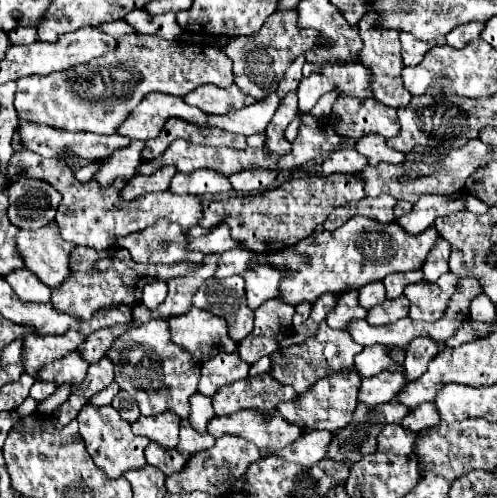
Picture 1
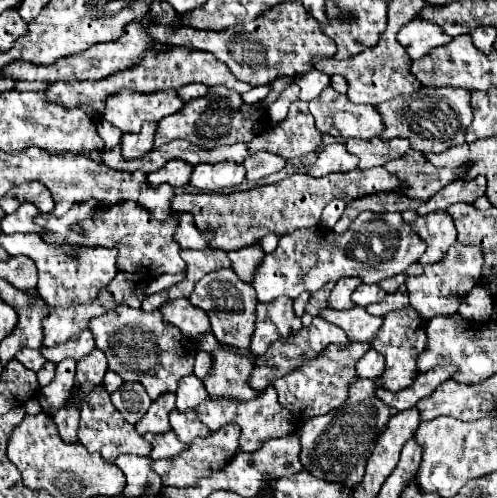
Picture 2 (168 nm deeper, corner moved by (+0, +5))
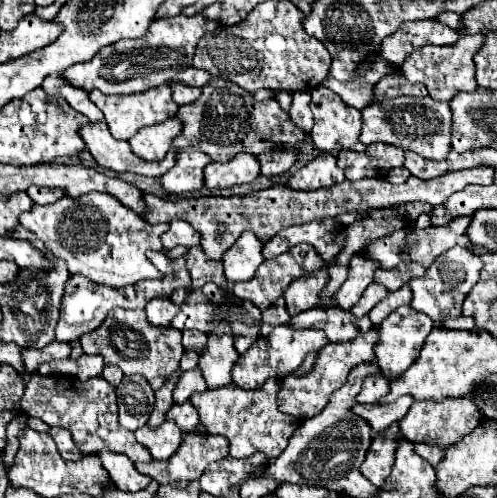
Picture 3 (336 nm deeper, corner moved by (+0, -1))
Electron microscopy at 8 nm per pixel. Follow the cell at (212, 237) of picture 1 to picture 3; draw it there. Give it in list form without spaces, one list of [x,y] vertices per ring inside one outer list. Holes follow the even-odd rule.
[[[174,219],[170,221],[170,229],[162,235],[162,245],[164,249],[172,249],[176,245],[184,245],[184,247],[194,247],[200,243],[200,233],[186,221]]]

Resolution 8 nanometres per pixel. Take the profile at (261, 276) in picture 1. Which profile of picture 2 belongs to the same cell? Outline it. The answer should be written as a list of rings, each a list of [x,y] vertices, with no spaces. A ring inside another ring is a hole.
[[[250,245],[250,247],[244,247],[244,249],[236,249],[236,251],[230,251],[228,257],[232,259],[232,269],[234,273],[246,281],[246,283],[252,283],[254,281],[254,275],[264,259],[264,251],[260,245]]]

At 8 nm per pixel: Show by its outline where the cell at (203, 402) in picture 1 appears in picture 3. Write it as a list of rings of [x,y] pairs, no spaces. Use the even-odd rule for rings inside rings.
[[[196,367],[194,371],[184,371],[174,387],[174,401],[176,403],[184,403],[190,399],[192,393],[196,391],[206,391],[206,381],[204,381],[204,375],[200,371],[200,367]]]

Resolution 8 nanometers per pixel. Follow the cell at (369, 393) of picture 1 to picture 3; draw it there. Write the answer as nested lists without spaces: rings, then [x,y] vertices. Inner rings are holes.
[[[402,305],[398,307],[392,315],[388,315],[384,319],[384,323],[378,327],[380,331],[380,341],[376,343],[374,351],[376,351],[376,359],[378,365],[384,369],[388,379],[394,379],[396,375],[400,375],[402,371],[406,371],[418,357],[426,337],[430,335],[430,331],[434,329],[434,321],[428,319],[426,315],[420,315],[416,309],[412,309],[410,305]]]

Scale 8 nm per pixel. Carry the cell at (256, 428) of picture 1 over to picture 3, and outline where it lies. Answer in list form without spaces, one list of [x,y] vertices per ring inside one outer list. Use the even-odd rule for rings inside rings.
[[[268,379],[256,391],[244,391],[236,387],[236,383],[230,383],[228,387],[196,393],[192,395],[190,401],[198,409],[200,421],[206,425],[208,433],[224,435],[228,439],[232,457],[244,459],[256,451],[262,451],[270,459],[276,459],[284,451],[290,435],[298,427],[298,421],[294,417],[278,411],[278,405],[276,405],[278,391],[280,391],[280,379]]]

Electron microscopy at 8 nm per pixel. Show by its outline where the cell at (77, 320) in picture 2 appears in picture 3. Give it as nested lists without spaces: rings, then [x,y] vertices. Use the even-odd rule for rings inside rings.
[[[166,249],[162,251],[148,251],[148,259],[154,263],[156,269],[164,275],[162,279],[146,279],[136,285],[124,285],[124,287],[108,287],[100,283],[92,283],[90,279],[84,279],[82,275],[70,275],[64,287],[64,299],[62,299],[62,309],[60,309],[60,319],[56,325],[56,339],[72,343],[80,339],[84,333],[94,331],[100,327],[100,323],[108,317],[108,313],[114,307],[126,307],[126,309],[142,309],[148,299],[154,299],[156,295],[160,297],[170,297],[176,289],[190,289],[190,273],[186,269],[184,257],[172,259]]]

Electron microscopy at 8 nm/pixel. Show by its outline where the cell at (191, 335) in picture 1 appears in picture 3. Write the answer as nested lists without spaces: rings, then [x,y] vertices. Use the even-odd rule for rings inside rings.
[[[152,299],[148,301],[148,305],[144,307],[146,311],[146,317],[152,325],[162,325],[162,327],[168,327],[170,321],[174,319],[174,315],[178,313],[178,307],[170,303],[170,299]]]

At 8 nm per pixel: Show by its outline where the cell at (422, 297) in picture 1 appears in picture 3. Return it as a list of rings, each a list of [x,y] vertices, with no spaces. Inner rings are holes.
[[[452,247],[448,251],[444,251],[442,255],[438,255],[438,259],[428,267],[428,271],[424,273],[424,277],[418,277],[418,279],[412,279],[408,285],[414,293],[414,299],[412,299],[412,307],[416,311],[422,311],[426,313],[432,321],[436,319],[446,319],[446,317],[460,317],[462,311],[462,301],[466,299],[468,291],[476,285],[476,279],[478,279],[478,273],[480,273],[480,257],[470,253],[466,247]]]

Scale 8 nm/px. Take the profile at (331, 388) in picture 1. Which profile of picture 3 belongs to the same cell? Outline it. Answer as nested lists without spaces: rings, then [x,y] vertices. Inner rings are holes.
[[[372,327],[372,331],[360,335],[358,339],[352,339],[348,343],[328,343],[320,351],[314,369],[306,377],[296,379],[294,375],[288,375],[288,377],[282,379],[282,391],[278,395],[280,411],[288,413],[288,415],[292,415],[292,417],[296,417],[300,421],[318,415],[326,407],[332,391],[336,391],[336,389],[340,389],[344,385],[344,381],[346,381],[348,373],[352,371],[352,367],[356,367],[356,365],[360,365],[364,361],[374,361],[376,359],[374,357],[376,341],[378,341],[378,329]]]

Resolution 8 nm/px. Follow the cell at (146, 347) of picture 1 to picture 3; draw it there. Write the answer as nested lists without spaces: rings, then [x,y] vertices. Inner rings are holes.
[[[114,309],[92,333],[80,337],[86,355],[102,355],[106,365],[118,365],[124,375],[144,375],[152,389],[160,389],[166,377],[178,369],[182,359],[182,333],[172,327],[154,327],[144,319],[144,309]]]

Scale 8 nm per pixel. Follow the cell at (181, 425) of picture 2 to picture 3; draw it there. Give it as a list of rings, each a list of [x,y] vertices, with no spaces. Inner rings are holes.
[[[184,401],[184,403],[174,403],[168,411],[166,411],[166,419],[172,419],[180,431],[186,435],[186,431],[194,429],[200,419],[198,419],[198,411],[196,407],[190,403],[190,401]]]

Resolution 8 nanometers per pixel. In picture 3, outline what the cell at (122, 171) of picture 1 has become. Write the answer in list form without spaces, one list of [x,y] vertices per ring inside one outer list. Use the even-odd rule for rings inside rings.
[[[170,117],[164,123],[142,127],[132,139],[128,139],[132,151],[146,161],[160,161],[172,149],[174,137],[182,133],[182,121],[178,117]]]

